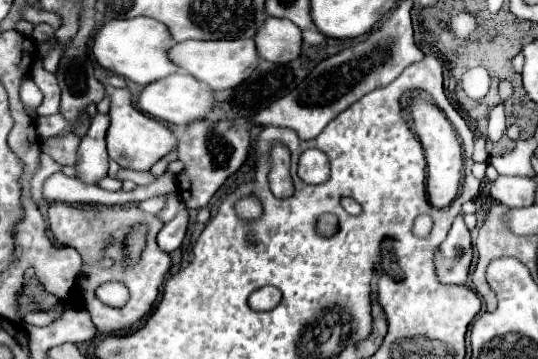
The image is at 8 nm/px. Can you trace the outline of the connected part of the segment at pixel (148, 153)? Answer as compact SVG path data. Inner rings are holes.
M108 87L106 95L110 97L110 127L106 133L106 147L108 157L114 159L122 169L136 169L136 171L148 171L158 159L162 159L166 153L170 153L176 147L176 137L172 131L148 117L146 113L138 111L132 105L132 95L128 89L116 89Z

